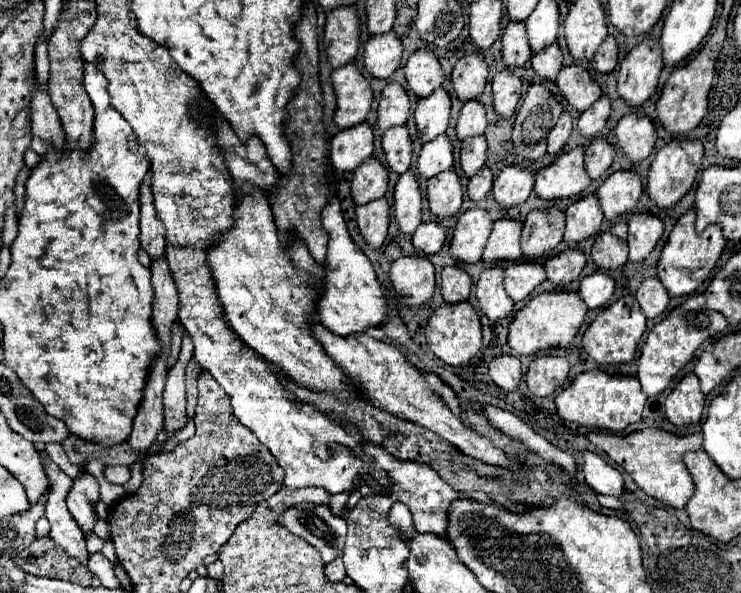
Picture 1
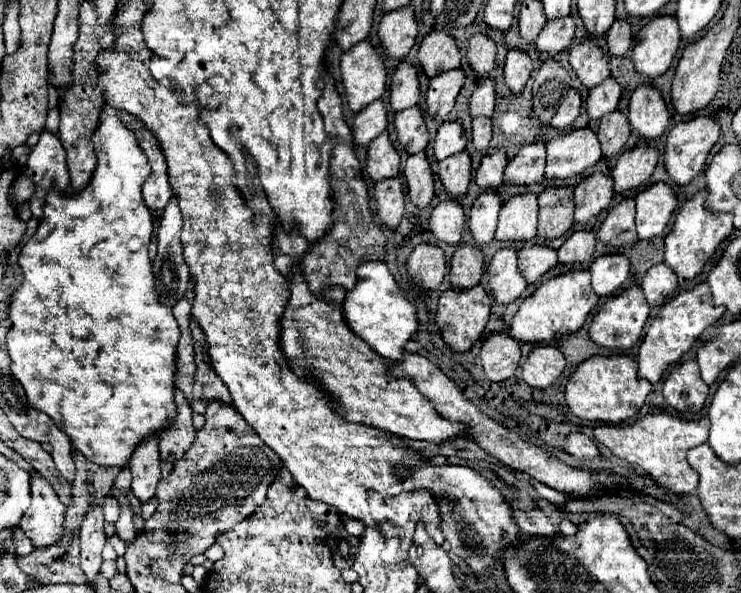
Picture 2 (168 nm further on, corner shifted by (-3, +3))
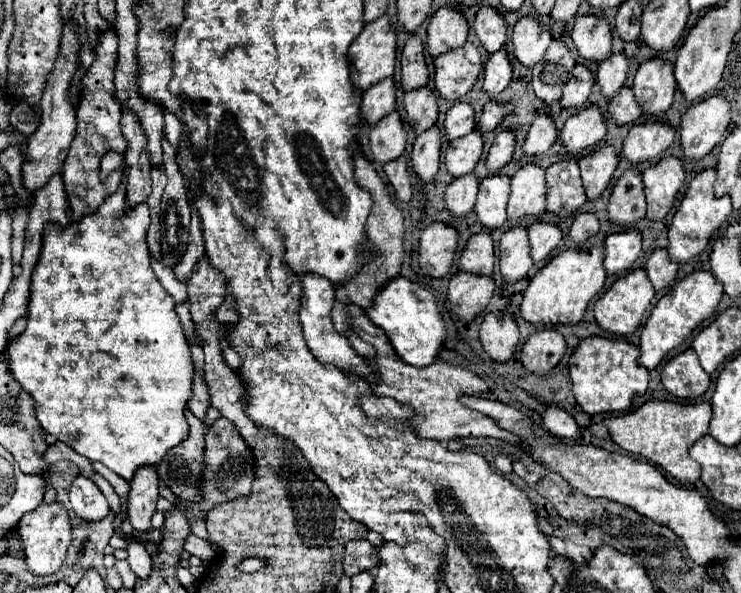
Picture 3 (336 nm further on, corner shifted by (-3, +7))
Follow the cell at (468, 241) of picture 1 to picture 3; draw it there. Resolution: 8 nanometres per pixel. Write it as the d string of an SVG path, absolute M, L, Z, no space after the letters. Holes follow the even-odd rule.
M494 175L480 183L474 211L478 215L478 221L486 229L498 229L504 225L508 193L510 193L510 179L504 175Z

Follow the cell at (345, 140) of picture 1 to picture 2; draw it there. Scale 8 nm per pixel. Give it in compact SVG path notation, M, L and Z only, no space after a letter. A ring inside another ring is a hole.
M378 99L372 105L364 107L360 113L356 113L354 127L352 127L354 143L356 145L368 145L376 135L386 131L386 125L388 125L386 109L384 109L382 99Z

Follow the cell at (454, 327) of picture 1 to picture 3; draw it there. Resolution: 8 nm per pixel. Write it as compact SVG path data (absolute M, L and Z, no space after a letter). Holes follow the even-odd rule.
M456 273L448 285L448 301L450 309L464 321L470 323L482 313L494 293L494 279L474 273Z

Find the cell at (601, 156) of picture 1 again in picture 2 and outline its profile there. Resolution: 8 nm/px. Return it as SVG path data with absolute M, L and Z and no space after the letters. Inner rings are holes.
M612 111L610 115L604 115L600 119L600 127L598 127L598 139L602 145L602 153L606 157L610 155L618 155L624 147L624 143L630 137L630 123L628 119L622 115L622 111Z

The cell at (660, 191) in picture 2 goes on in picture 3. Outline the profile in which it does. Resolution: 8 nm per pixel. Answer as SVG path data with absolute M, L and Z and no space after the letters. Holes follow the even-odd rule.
M664 157L656 165L648 167L642 173L644 179L644 195L648 203L646 219L662 221L674 205L674 199L684 183L682 161L676 157Z

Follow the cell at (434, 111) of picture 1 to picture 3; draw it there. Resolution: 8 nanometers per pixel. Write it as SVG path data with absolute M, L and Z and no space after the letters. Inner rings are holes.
M466 43L460 49L436 57L434 67L436 93L446 101L456 101L466 95L478 79L478 73L482 69L480 51L472 43Z

